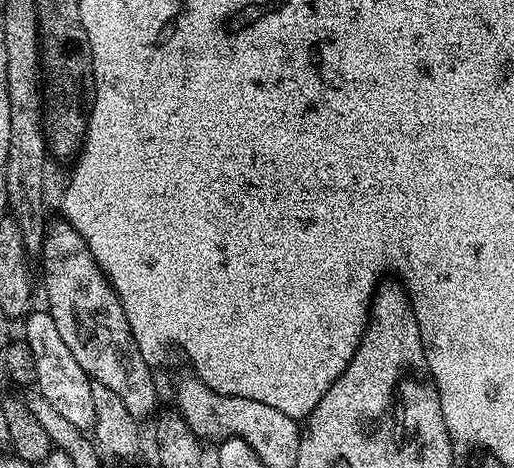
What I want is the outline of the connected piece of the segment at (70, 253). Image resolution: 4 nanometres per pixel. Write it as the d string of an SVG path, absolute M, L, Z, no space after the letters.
M57 220L52 226L47 227L42 247L42 259L44 258L44 294L48 297L46 309L58 324L58 332L66 348L74 352L74 360L88 373L90 379L101 382L110 392L115 392L118 400L126 404L126 408L137 420L144 420L147 414L155 415L156 410L156 382L152 379L153 367L142 356L134 336L130 332L130 326L124 315L124 309L112 288L112 283L104 277L99 264L94 260L86 240L65 220Z

